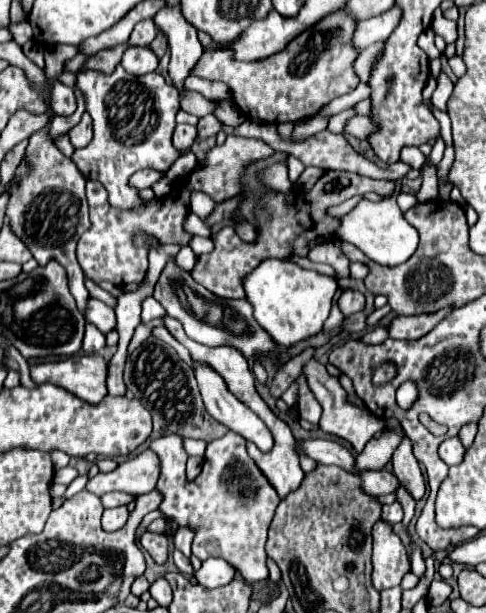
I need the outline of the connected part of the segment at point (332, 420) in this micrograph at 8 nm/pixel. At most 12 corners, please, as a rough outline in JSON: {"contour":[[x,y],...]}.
{"contour":[[310,360],[304,374],[322,406],[320,428],[356,452],[382,418],[348,400],[340,380]]}

